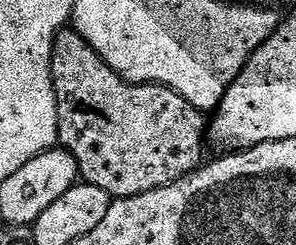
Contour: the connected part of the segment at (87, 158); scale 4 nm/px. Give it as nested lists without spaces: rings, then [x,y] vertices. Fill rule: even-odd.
[[[65,27],[56,38],[53,80],[58,102],[59,143],[75,157],[80,176],[87,183],[106,190],[109,196],[123,198],[158,190],[178,182],[205,163],[205,113],[165,84],[134,84],[125,80],[92,49],[90,42],[86,42],[86,38],[82,38],[75,27]]]

